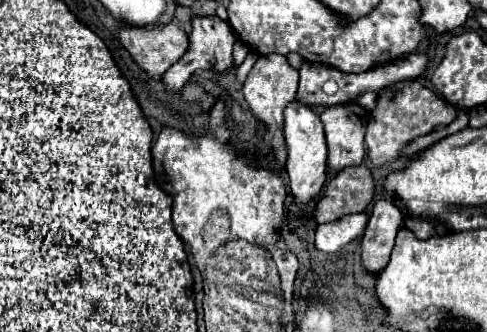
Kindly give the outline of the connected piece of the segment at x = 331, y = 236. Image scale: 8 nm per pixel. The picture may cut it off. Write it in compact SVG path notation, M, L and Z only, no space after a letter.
M346 215L338 221L318 225L316 229L316 247L328 255L338 253L344 245L348 245L352 239L360 237L368 225L368 215Z

